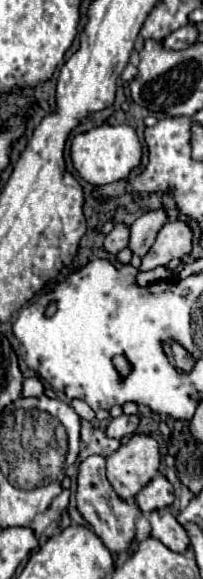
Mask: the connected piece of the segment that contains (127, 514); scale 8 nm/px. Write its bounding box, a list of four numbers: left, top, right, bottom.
[78,456,140,552]

